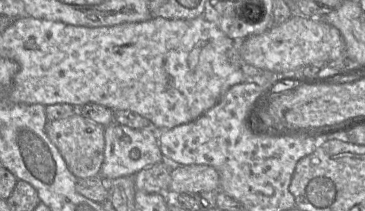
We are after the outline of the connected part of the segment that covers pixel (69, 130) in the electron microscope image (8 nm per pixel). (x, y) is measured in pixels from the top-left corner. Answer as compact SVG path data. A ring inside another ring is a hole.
M77 111L68 117L48 121L45 125L45 132L58 148L70 172L79 180L99 176L104 160L105 128Z

